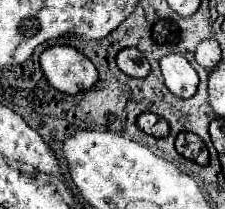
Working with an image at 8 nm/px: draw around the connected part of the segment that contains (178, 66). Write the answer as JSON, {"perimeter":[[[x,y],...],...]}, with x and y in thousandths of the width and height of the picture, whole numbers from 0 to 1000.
{"perimeter":[[[747,258],[711,287],[711,335],[729,364],[729,402],[747,431],[800,469],[844,469],[871,450],[871,411],[889,392],[871,335],[809,258]]]}

